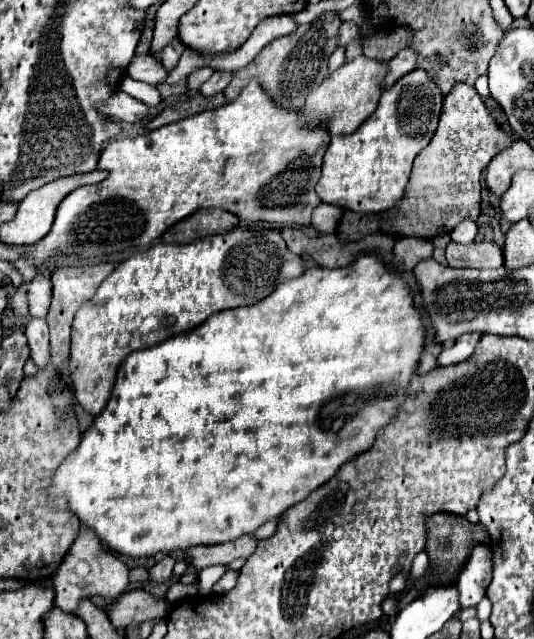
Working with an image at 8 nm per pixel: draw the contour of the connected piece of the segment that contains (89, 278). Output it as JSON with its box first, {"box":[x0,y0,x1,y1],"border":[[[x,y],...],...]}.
{"box":[47,263,113,369],"border":[[[101,263],[93,267],[59,267],[53,271],[53,299],[51,299],[51,309],[47,313],[47,325],[51,329],[51,369],[63,369],[65,361],[69,359],[69,331],[71,331],[71,321],[75,311],[79,309],[81,303],[89,301],[97,287],[103,283],[103,279],[113,271],[113,263]]]}

